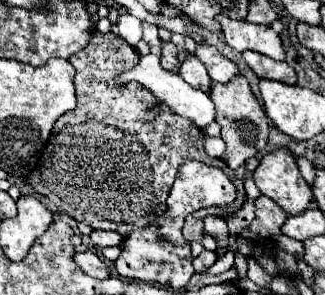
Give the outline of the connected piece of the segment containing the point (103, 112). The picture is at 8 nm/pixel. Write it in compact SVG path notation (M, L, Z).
M95 32L87 48L73 54L69 62L77 68L77 76L75 76L77 108L73 112L67 112L55 122L47 148L41 156L41 162L25 180L35 192L51 200L59 210L67 212L77 222L89 224L91 228L121 232L121 236L125 238L129 230L153 224L159 216L165 214L165 200L173 186L177 168L183 162L201 160L205 164L223 168L229 176L235 174L223 164L223 160L211 158L205 152L201 130L185 116L179 116L169 108L159 108L161 110L159 118L155 118L153 122L147 122L145 114L141 112L157 104L153 92L149 92L137 82L127 82L121 90L115 88L115 82L113 82L115 76L125 70L133 70L139 64L139 52L133 46L129 46L123 38L119 38L113 32L107 32L107 34Z

